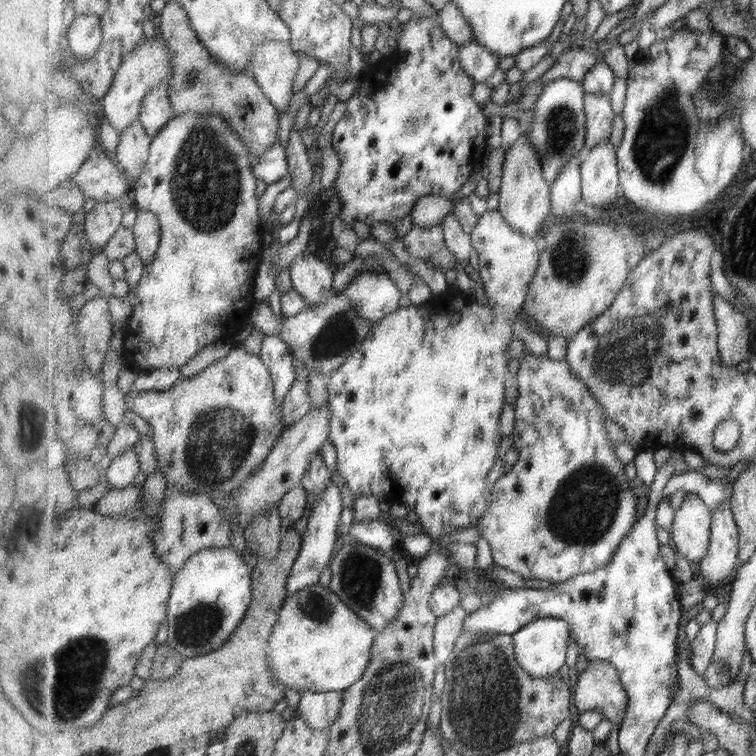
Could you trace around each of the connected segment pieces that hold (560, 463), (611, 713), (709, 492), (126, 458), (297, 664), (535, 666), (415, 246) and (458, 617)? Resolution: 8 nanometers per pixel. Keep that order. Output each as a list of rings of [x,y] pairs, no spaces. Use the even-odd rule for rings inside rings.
[[[526,349],[525,354],[517,363],[518,396],[513,404],[515,416],[512,439],[514,448],[518,450],[519,459],[510,471],[504,473],[494,482],[489,508],[483,513],[477,528],[480,535],[488,541],[489,546],[492,548],[494,563],[497,563],[497,565],[517,572],[527,580],[539,579],[551,580],[551,582],[557,583],[565,582],[577,575],[595,572],[607,566],[613,560],[613,556],[619,550],[621,542],[633,531],[636,526],[635,522],[640,520],[639,510],[637,510],[637,501],[640,500],[635,498],[635,494],[633,494],[631,481],[625,474],[625,463],[617,458],[615,446],[613,446],[613,442],[609,438],[609,432],[605,428],[605,418],[607,418],[605,406],[593,395],[589,386],[586,386],[585,382],[582,382],[573,373],[573,369],[569,365],[569,359],[557,360],[549,357],[549,354],[537,356]]]
[[[590,662],[574,682],[573,702],[576,713],[601,711],[612,725],[623,725],[629,695],[620,672],[611,662]]]
[[[684,470],[667,482],[667,488],[663,495],[667,497],[667,495],[685,489],[687,494],[699,495],[701,499],[705,499],[707,506],[713,510],[732,504],[733,485],[735,485],[735,479],[723,484],[720,480],[708,478],[701,472]]]
[[[135,448],[129,449],[125,454],[117,456],[105,471],[105,478],[109,487],[113,489],[124,489],[131,486],[142,471],[139,455]]]
[[[319,583],[287,597],[273,630],[269,661],[273,677],[303,696],[307,690],[344,691],[365,676],[378,630],[328,586]]]
[[[547,617],[531,622],[513,635],[517,661],[521,663],[523,669],[529,671],[529,675],[535,678],[552,677],[566,664],[571,632],[571,626],[565,619]]]
[[[417,225],[402,238],[408,252],[417,259],[428,260],[435,252],[447,248],[443,225],[423,228]]]
[[[457,605],[447,615],[438,617],[434,647],[439,663],[445,665],[452,656],[457,639],[464,633],[463,626],[469,615],[469,611],[465,607]]]

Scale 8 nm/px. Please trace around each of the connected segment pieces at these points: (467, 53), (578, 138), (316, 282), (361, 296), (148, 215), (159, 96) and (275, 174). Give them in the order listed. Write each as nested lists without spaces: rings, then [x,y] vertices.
[[[473,40],[467,44],[461,45],[460,57],[463,69],[476,80],[476,82],[485,82],[495,74],[499,68],[499,58],[489,48],[482,46],[481,43]]]
[[[559,78],[547,83],[547,88],[535,102],[535,112],[533,112],[531,123],[525,127],[529,133],[529,141],[539,151],[545,179],[551,184],[557,181],[567,161],[586,149],[585,93],[582,81]]]
[[[312,253],[300,257],[289,267],[294,290],[305,297],[310,307],[329,301],[333,292],[333,273],[336,266],[330,261],[314,258]]]
[[[383,271],[355,275],[343,292],[372,326],[398,310],[403,296],[399,286]]]
[[[138,211],[133,226],[136,238],[136,253],[144,266],[152,264],[157,257],[161,243],[161,225],[159,217],[149,211]]]
[[[161,82],[153,90],[149,90],[149,94],[145,96],[142,104],[140,121],[147,134],[154,139],[165,128],[165,125],[177,115],[169,98],[168,83]]]
[[[275,143],[263,156],[252,156],[253,171],[257,178],[267,185],[279,182],[290,174],[289,159],[287,159],[287,145]]]

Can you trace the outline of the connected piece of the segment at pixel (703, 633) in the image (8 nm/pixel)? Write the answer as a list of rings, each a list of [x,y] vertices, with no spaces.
[[[710,620],[701,626],[697,636],[689,644],[691,665],[699,676],[703,676],[713,662],[715,644],[717,644],[717,628],[719,628],[719,623]]]

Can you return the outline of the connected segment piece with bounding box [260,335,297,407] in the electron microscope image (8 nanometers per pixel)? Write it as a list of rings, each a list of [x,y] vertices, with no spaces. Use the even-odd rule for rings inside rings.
[[[266,335],[260,355],[271,371],[276,399],[282,407],[287,394],[297,381],[297,358],[278,335]]]

